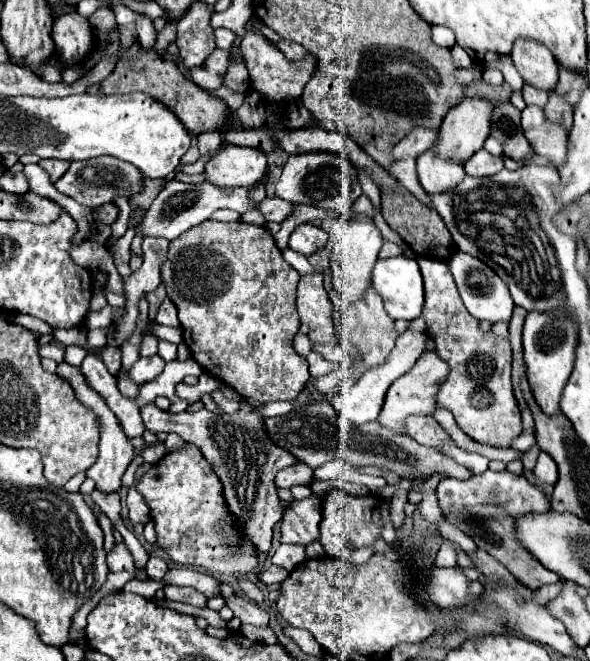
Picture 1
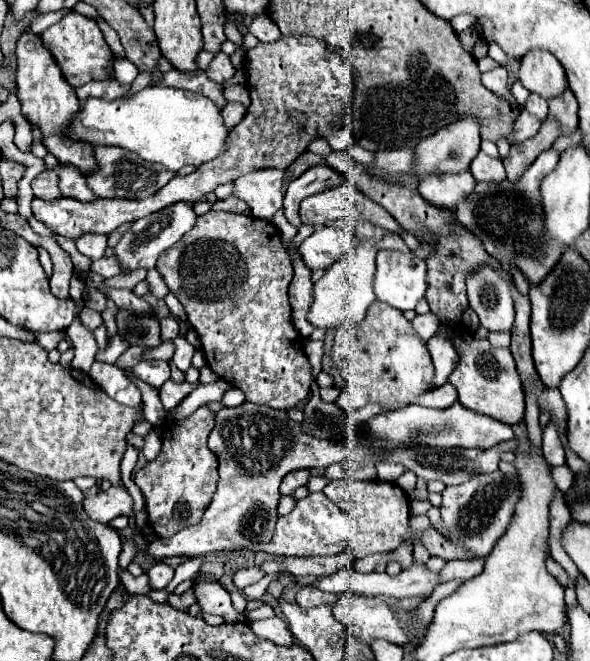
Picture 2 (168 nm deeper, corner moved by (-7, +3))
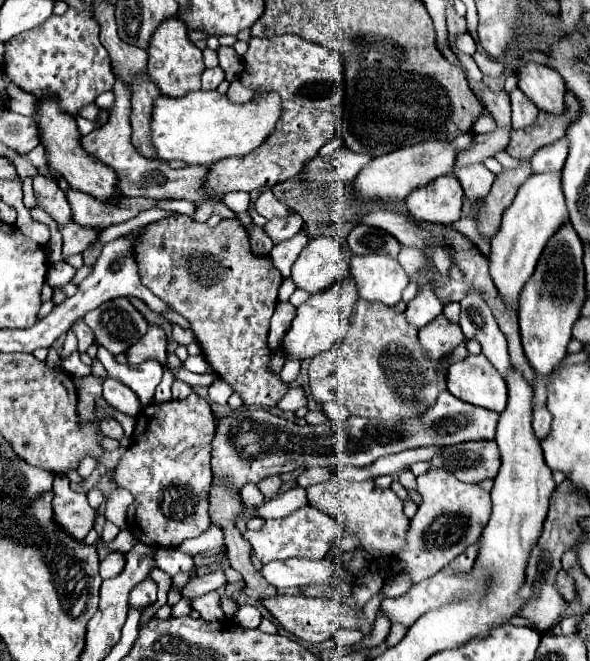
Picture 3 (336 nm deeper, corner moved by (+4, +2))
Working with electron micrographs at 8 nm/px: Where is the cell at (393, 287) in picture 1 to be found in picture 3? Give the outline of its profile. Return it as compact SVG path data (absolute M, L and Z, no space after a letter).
M354 255L350 259L350 275L356 283L360 299L396 305L408 277L402 265L388 255Z

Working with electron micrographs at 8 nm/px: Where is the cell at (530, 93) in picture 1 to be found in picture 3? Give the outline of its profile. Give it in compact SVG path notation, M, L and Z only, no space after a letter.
M518 87L510 91L510 101L512 101L512 129L530 127L538 117L536 105Z

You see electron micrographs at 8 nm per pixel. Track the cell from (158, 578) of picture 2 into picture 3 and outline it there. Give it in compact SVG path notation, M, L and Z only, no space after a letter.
M144 579L140 585L136 585L132 591L130 591L130 597L128 597L128 607L130 609L142 609L142 607L148 607L156 601L156 583L152 579Z

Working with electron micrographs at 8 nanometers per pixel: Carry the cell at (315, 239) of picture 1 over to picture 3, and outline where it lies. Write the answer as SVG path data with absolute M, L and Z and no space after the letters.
M334 237L310 239L292 267L292 281L310 295L330 289L348 277L348 259L342 255Z

